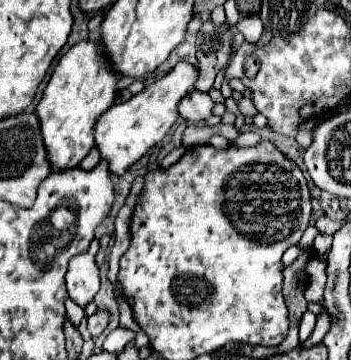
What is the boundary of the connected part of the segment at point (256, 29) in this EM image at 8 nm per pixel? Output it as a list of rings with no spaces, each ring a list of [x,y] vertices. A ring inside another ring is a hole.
[[[242,16],[236,24],[236,28],[244,34],[244,38],[250,42],[250,44],[256,44],[262,34],[264,34],[264,24],[258,16]]]

